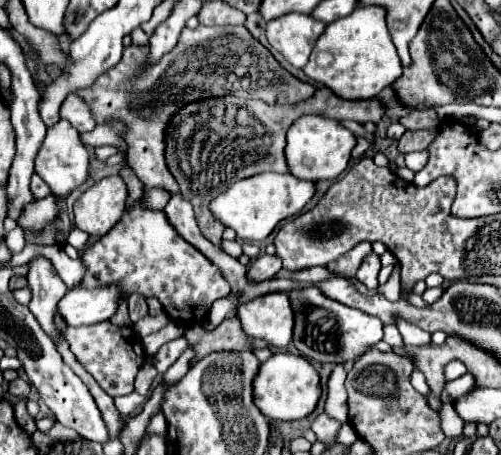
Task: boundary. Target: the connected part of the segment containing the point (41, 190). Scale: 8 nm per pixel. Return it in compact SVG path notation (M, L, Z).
M33 173L33 177L31 177L31 193L37 197L37 199L41 199L41 197L47 197L51 191L49 191L49 185L45 185L45 181L37 175L37 173Z

